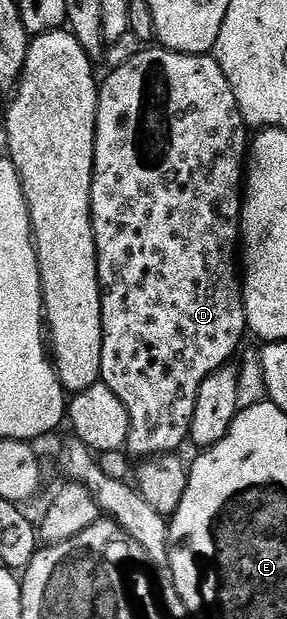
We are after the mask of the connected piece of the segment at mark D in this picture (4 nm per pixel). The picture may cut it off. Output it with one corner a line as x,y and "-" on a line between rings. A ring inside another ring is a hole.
164,47
142,48
135,59
123,63
123,67
112,70
109,78
102,80
97,95
97,142
95,143
95,163
93,164
93,182
91,183
91,215
95,231
95,247
97,248
97,270
101,284
101,306
103,307
103,363
101,364
101,381
112,385
129,411
129,444
128,452
137,459
148,459
154,455
164,455
180,450
181,444
186,444
191,427
191,419
195,415
195,399
199,399
199,387
207,375
216,369
221,369
234,360
233,352
241,345
241,340
247,337
247,322
245,319
245,294
243,292
243,277
239,272
239,242
241,240
241,202
243,200
243,182
247,168
247,150
251,144
251,133
245,124
239,103
235,99
235,91
231,91
231,83
227,83
227,75
223,75
223,67
219,67
216,56
202,55
196,57
190,53
176,53

